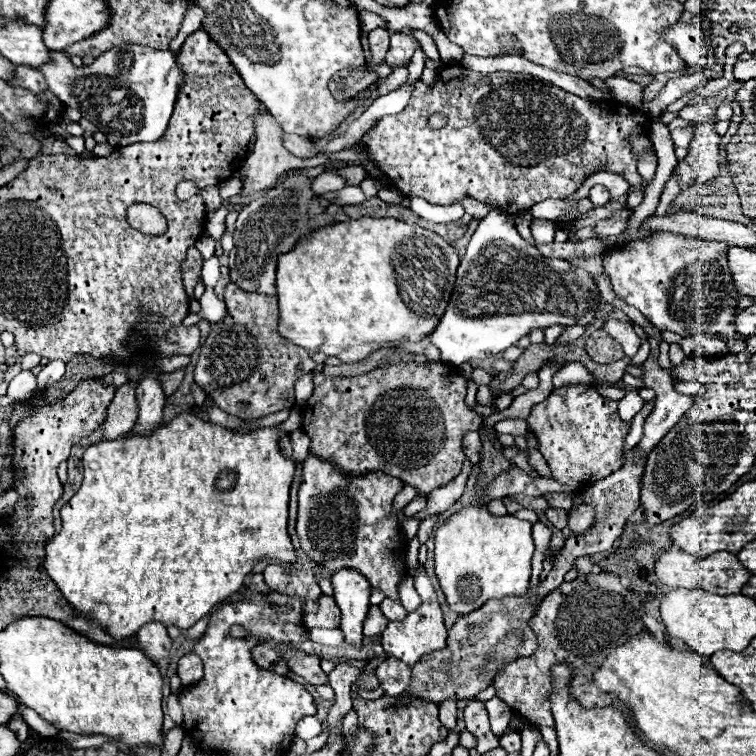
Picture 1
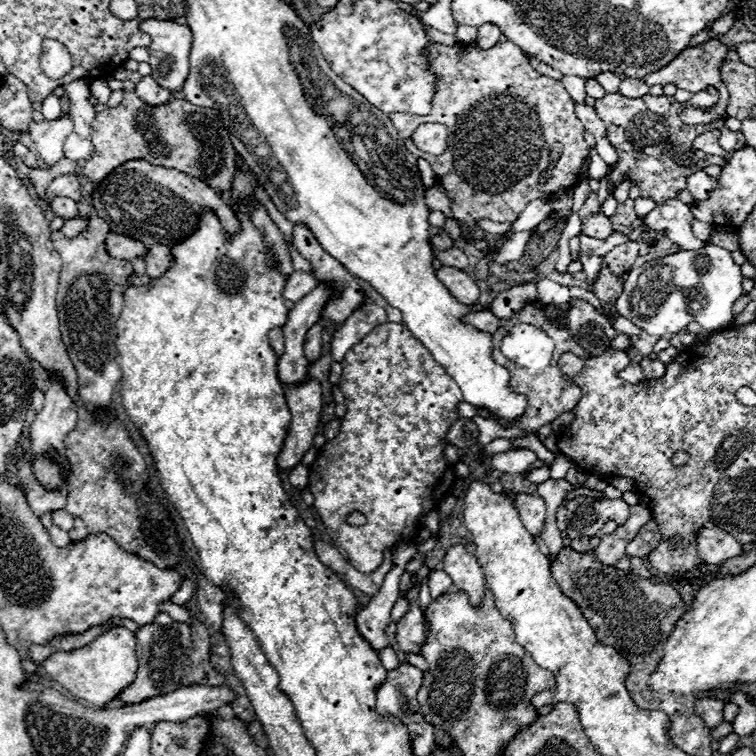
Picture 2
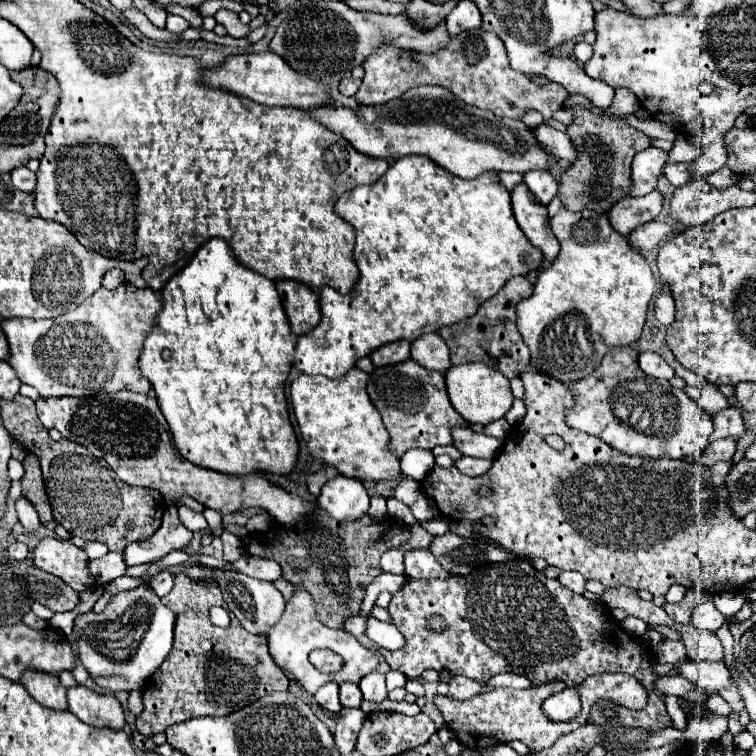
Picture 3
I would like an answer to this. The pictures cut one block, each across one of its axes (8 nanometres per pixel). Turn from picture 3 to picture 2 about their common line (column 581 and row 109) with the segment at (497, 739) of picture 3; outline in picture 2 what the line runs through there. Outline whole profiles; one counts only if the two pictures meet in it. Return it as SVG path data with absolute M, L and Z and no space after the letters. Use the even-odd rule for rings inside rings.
M710 38L710 40L706 40L704 44L688 46L688 50L684 50L684 54L678 54L668 66L664 66L664 70L656 70L656 72L648 74L644 80L646 80L648 86L654 86L654 84L662 84L662 86L664 86L664 84L674 84L678 90L688 90L688 92L692 92L692 94L704 90L706 86L714 86L714 88L718 90L718 94L720 94L718 106L714 106L708 116L688 116L688 122L684 122L684 124L694 124L694 126L696 126L696 124L710 124L710 122L726 116L728 90L726 90L726 86L724 86L724 82L722 82L722 78L720 78L720 66L722 66L722 62L726 60L728 50L730 50L730 48L724 46L720 40Z

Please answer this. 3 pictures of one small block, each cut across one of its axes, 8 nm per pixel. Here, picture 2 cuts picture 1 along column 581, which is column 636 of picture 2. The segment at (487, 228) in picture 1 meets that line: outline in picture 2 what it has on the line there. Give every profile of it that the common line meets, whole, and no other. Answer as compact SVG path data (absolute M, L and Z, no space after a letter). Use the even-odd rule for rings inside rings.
M706 244L694 252L680 250L650 260L640 268L632 268L616 300L616 310L650 336L678 334L690 322L698 322L708 330L718 330L732 320L732 306L742 294L740 266L734 264L730 252L716 244Z

